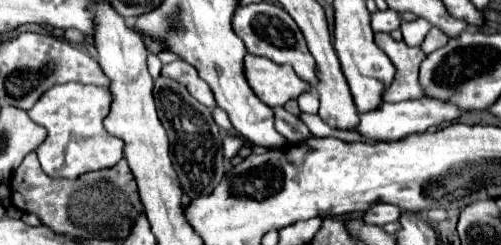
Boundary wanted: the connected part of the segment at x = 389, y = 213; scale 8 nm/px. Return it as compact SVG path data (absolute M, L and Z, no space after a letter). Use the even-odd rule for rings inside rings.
M375 204L365 212L363 220L373 226L385 226L389 222L397 222L399 214L401 214L401 210L393 204Z

